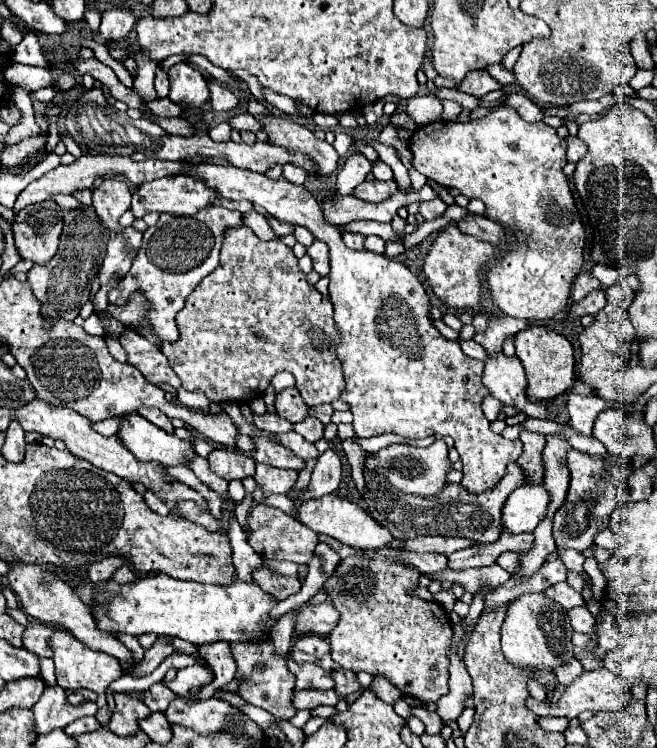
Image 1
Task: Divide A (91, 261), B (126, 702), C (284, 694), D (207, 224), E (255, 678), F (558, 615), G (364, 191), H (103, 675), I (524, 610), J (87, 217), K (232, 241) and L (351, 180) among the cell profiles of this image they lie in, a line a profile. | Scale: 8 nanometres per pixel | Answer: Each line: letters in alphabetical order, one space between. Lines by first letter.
A J
B
C E
D
F I
G
H
K
L

